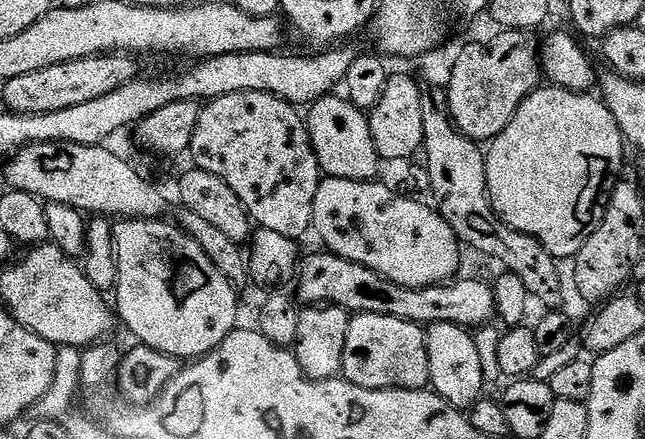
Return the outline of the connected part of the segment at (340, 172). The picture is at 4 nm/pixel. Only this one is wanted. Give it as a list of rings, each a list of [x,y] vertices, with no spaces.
[[[340,94],[324,96],[307,109],[306,123],[324,176],[351,180],[376,180],[379,177],[382,161],[370,134],[365,109],[354,107]]]

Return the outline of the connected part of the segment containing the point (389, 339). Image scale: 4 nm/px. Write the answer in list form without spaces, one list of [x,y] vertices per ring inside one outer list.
[[[362,312],[353,315],[346,330],[346,354],[342,358],[342,376],[354,386],[370,390],[383,388],[429,387],[428,355],[426,354],[425,329],[421,325],[390,318],[382,314]]]

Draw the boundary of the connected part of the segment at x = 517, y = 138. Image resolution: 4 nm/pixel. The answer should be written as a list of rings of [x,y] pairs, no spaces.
[[[541,86],[524,99],[522,106],[518,106],[514,118],[510,118],[510,126],[506,126],[506,130],[502,130],[502,134],[498,134],[495,140],[487,145],[484,165],[488,179],[488,199],[491,200],[492,208],[501,220],[512,227],[514,231],[534,237],[552,257],[575,258],[582,250],[586,238],[590,238],[590,234],[594,234],[597,224],[604,217],[604,211],[608,209],[608,200],[612,197],[612,190],[616,187],[616,181],[621,175],[620,167],[624,164],[624,148],[626,149],[624,135],[620,133],[618,122],[614,118],[614,114],[610,114],[603,99],[592,94],[572,92],[569,88]]]

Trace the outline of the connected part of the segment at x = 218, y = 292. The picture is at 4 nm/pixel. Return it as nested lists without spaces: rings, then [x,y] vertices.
[[[120,218],[112,225],[116,257],[118,258],[118,278],[114,289],[115,311],[118,320],[125,324],[139,343],[153,348],[167,356],[175,356],[184,362],[191,362],[220,345],[238,327],[236,321],[237,289],[218,270],[218,266],[190,238],[179,223],[171,219],[134,220]]]

